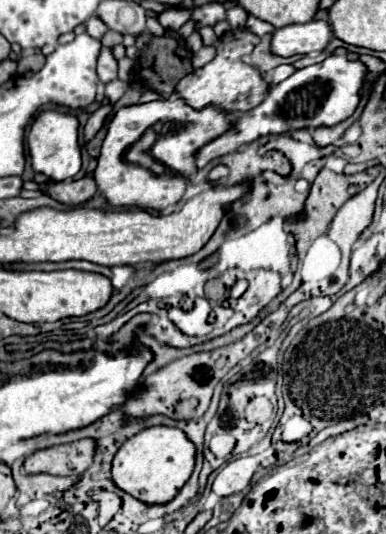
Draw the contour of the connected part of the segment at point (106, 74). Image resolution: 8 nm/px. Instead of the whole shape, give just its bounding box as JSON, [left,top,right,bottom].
[98,49,118,83]

